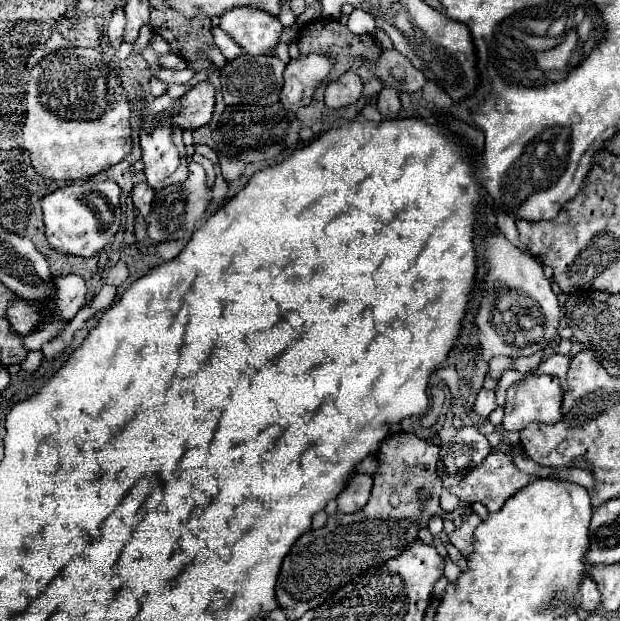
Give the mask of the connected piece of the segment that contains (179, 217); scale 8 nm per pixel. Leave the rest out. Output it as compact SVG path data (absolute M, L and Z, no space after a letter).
M191 161L189 177L185 181L181 181L179 185L169 185L167 189L161 189L155 195L151 211L157 211L157 213L155 213L155 219L149 223L148 236L155 243L164 242L165 239L183 239L183 237L189 239L191 233L195 231L195 223L201 221L211 199L213 199L213 193L211 193L211 187L207 185L207 175L205 175L203 167L195 161Z

